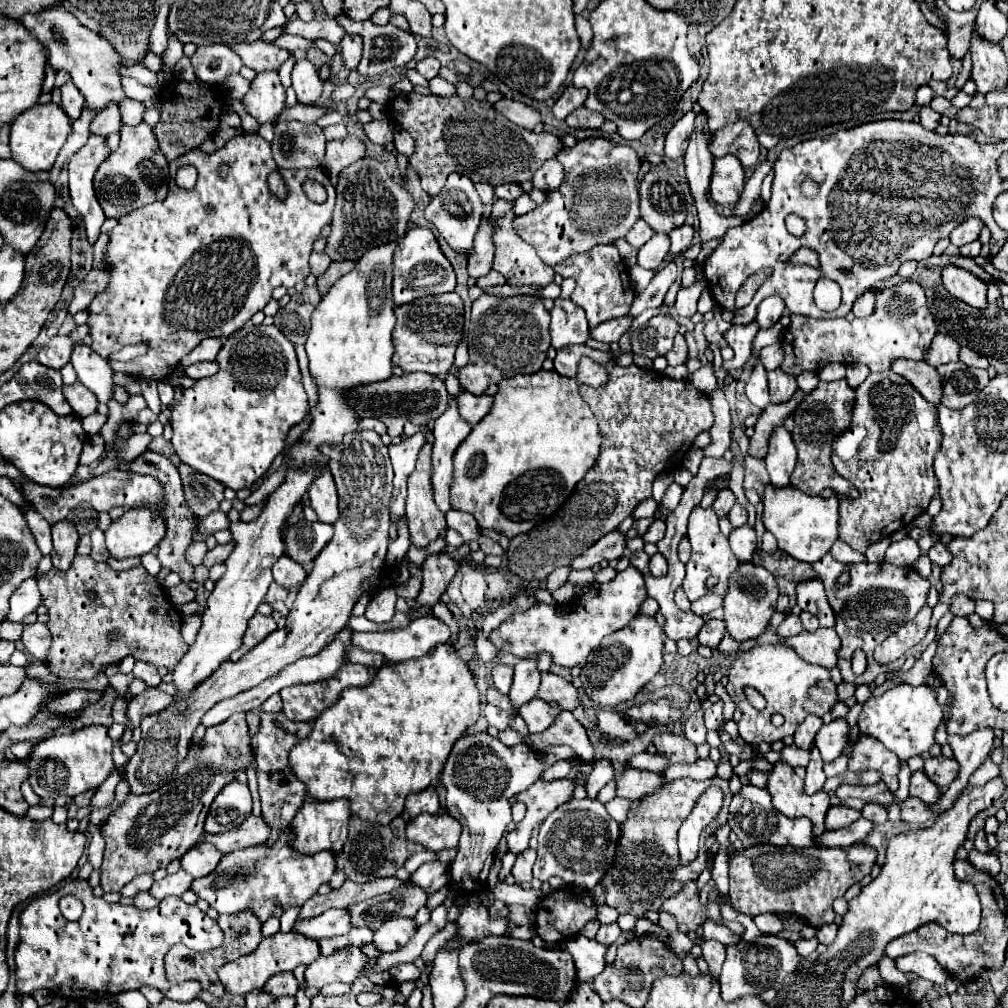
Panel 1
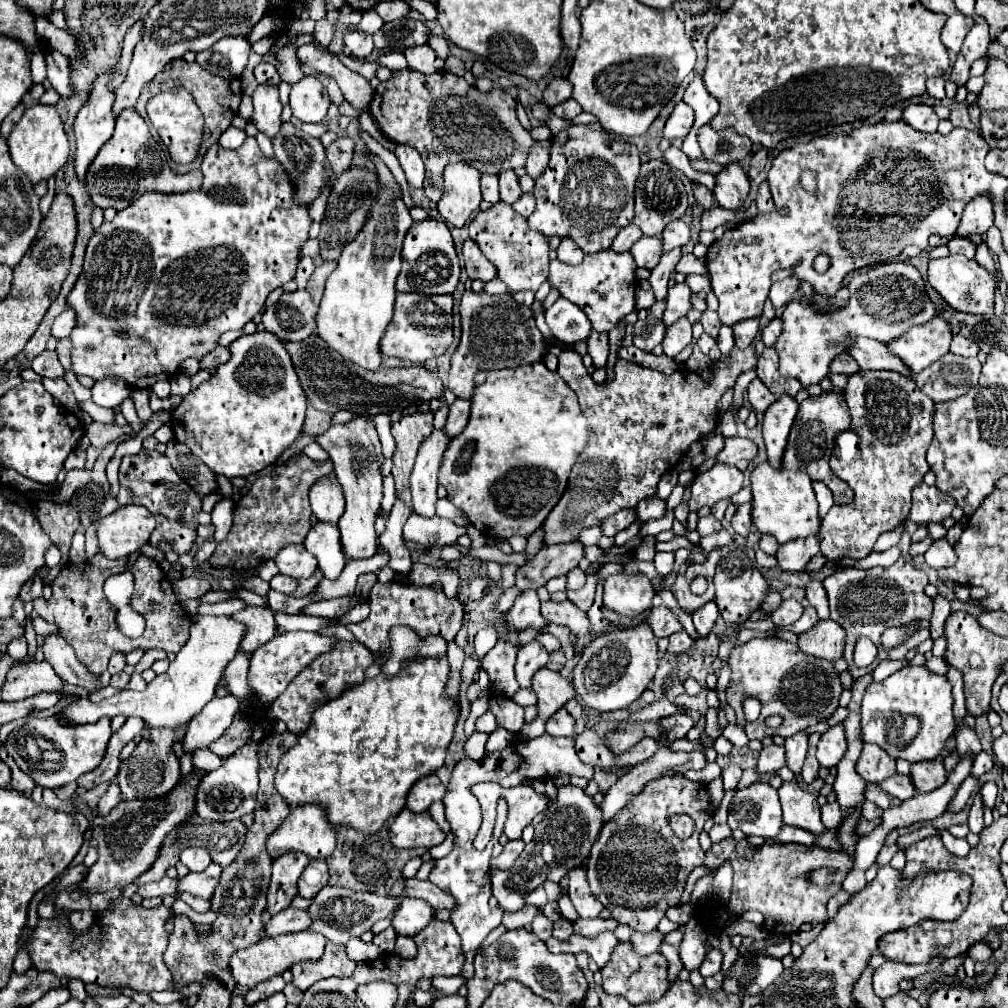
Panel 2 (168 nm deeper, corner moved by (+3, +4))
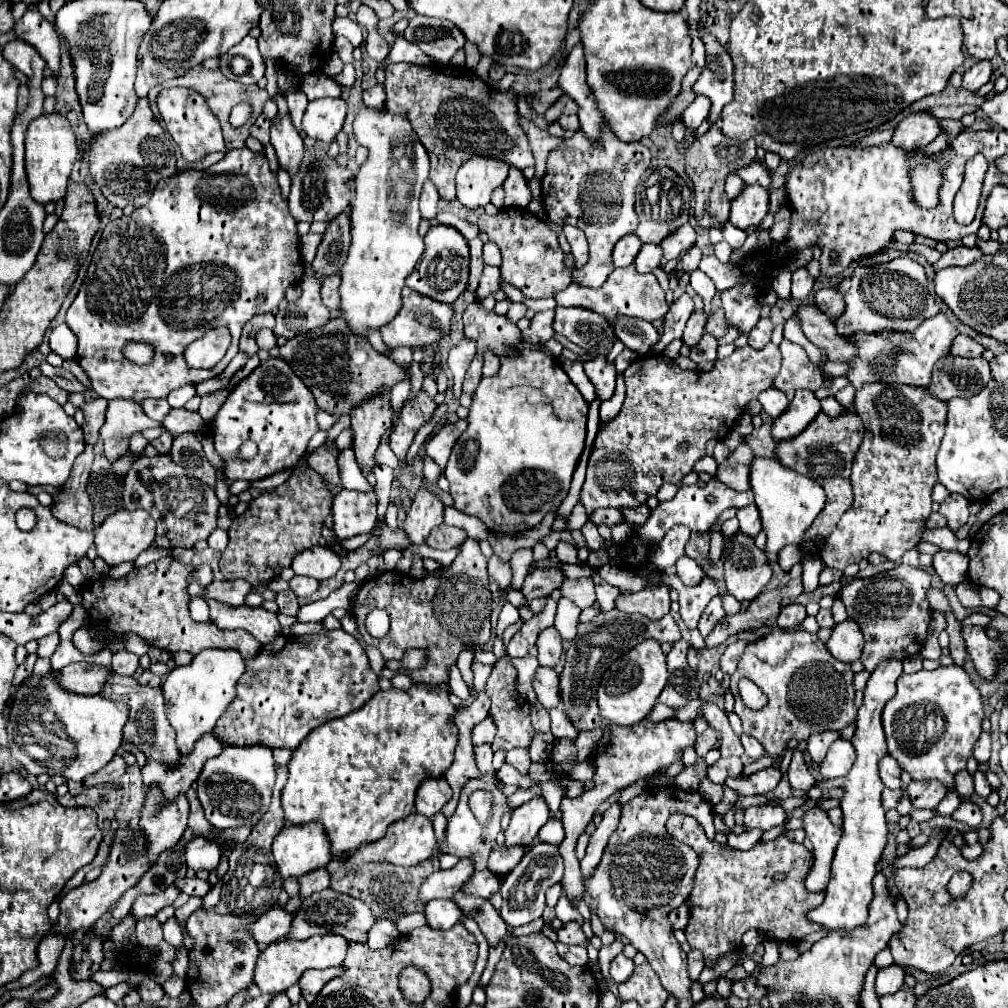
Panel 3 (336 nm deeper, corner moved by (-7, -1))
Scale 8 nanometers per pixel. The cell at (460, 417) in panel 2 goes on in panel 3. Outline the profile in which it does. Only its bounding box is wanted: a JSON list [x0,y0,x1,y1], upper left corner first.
[428,420,468,468]

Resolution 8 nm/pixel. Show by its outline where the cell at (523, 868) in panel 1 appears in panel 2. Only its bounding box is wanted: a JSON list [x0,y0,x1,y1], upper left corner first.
[492,839,524,871]

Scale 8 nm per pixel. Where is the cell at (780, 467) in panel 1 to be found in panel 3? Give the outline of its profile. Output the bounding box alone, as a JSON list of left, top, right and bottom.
[772,390,820,442]

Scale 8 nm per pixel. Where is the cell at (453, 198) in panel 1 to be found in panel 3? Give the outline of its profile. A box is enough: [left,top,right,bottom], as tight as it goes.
[456,156,508,210]

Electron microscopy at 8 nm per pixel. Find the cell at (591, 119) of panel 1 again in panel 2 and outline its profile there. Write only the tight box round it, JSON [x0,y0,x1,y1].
[552,99,582,119]

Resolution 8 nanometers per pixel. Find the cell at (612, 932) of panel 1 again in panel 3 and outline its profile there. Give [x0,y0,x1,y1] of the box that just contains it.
[610,954,634,982]

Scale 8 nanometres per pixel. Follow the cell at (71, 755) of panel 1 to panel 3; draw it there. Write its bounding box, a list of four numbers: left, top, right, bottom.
[8,670,128,780]

